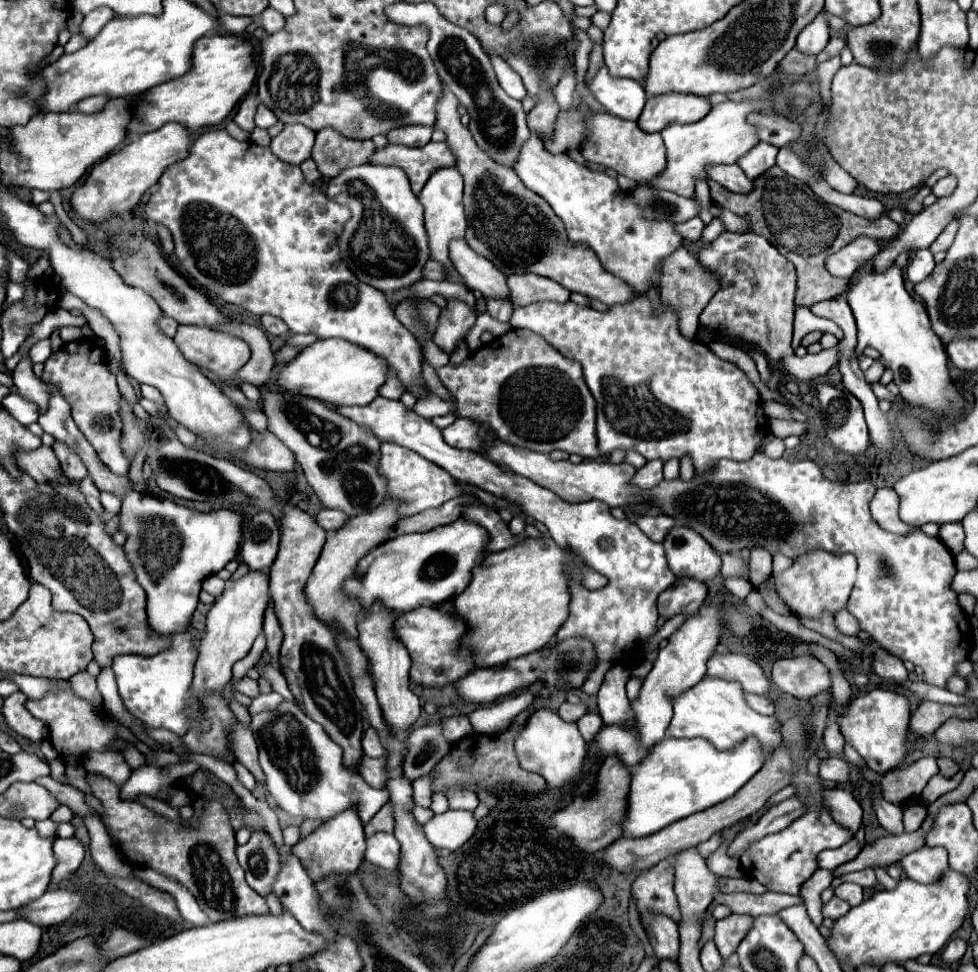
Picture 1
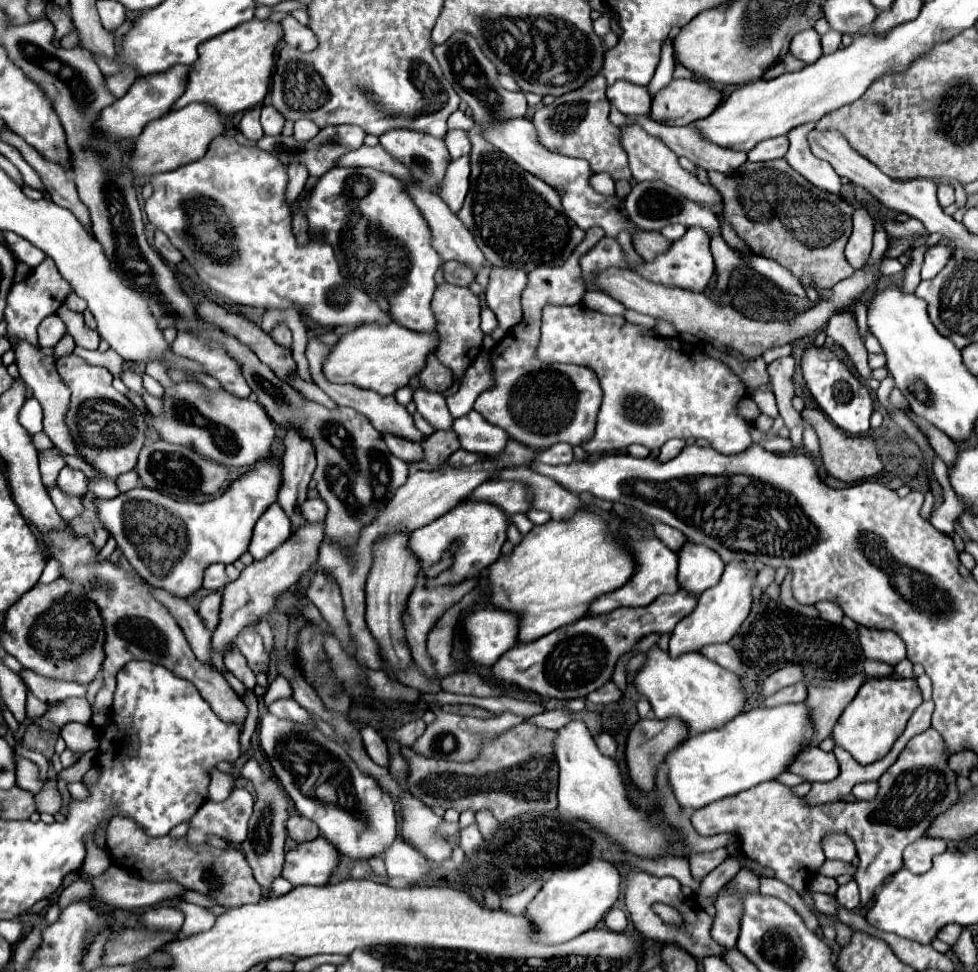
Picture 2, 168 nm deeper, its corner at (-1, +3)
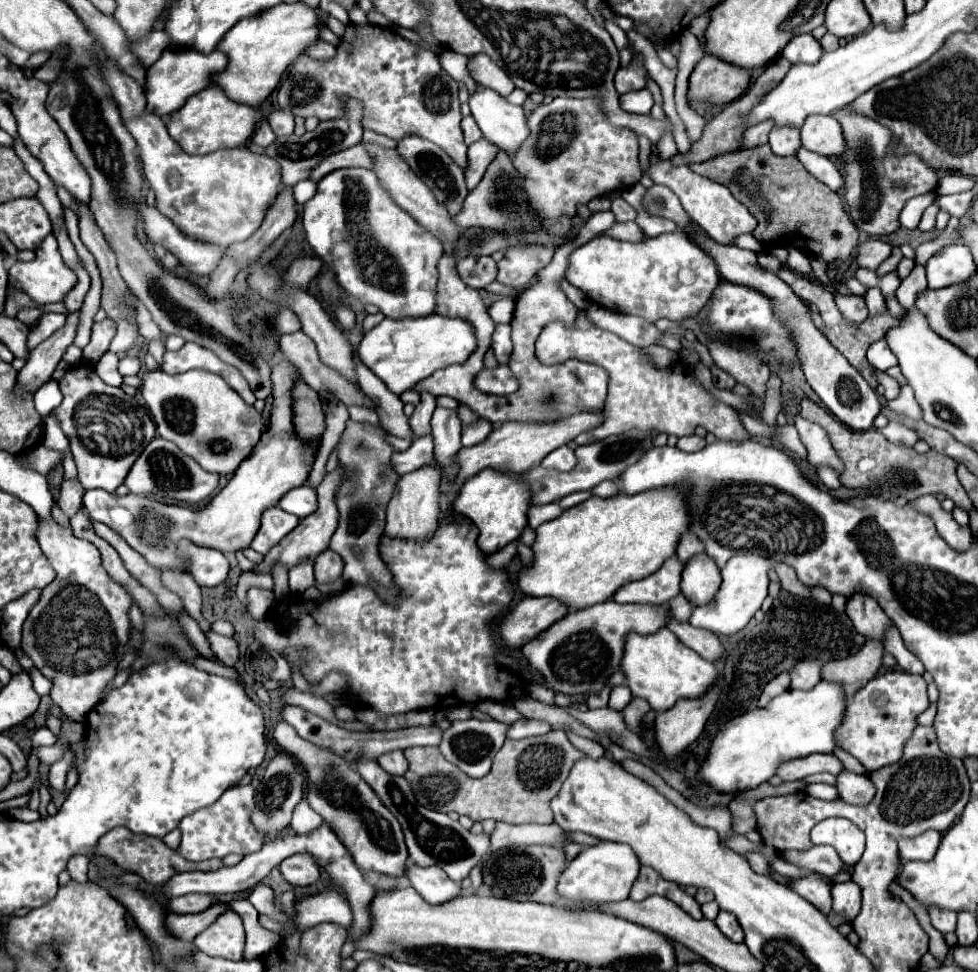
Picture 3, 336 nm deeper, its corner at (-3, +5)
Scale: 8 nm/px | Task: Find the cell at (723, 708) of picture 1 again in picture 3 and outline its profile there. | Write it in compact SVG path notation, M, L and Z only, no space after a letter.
M667 627L653 635L631 633L625 641L625 655L621 669L627 677L627 687L633 697L643 697L649 701L651 709L657 713L671 709L677 699L699 699L705 697L719 681L717 667L711 661L703 661L693 649L687 649Z

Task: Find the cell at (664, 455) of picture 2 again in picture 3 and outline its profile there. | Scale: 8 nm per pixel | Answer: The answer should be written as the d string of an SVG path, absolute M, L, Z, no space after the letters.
M689 435L689 437L679 437L677 441L677 447L681 451L699 451L705 447L705 439L697 437L697 435Z

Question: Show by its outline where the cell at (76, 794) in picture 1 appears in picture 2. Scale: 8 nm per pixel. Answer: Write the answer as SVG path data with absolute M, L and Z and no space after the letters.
M15 755L15 765L17 765L17 785L31 793L39 793L43 787L43 783L39 783L39 767L33 761L19 755Z

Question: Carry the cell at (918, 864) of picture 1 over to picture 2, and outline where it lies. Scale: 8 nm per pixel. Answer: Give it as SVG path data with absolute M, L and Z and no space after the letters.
M921 837L915 843L907 845L903 851L903 861L905 867L913 873L925 873L931 869L931 859L933 855L941 853L947 849L947 843L943 839L935 837Z

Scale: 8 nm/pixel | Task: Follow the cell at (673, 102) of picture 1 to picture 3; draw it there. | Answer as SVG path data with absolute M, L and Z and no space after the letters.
M705 55L689 77L687 101L693 111L699 105L727 105L743 95L749 83L749 71L723 63L711 55Z

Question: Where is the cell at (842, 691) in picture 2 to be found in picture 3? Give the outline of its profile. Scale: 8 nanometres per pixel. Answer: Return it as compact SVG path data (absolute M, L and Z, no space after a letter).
M867 641L859 653L823 665L821 679L841 685L845 697L849 699L877 675L881 667L881 657L883 657L883 645L877 641Z

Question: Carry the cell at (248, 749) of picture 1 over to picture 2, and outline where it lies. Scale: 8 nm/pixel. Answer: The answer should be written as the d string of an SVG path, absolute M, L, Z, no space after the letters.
M67 527L65 533L51 533L51 543L57 545L49 551L49 557L55 557L63 565L61 577L69 581L77 581L85 587L87 595L91 601L95 601L101 607L101 615L105 621L105 631L107 631L107 641L105 641L105 661L103 661L103 687L95 697L93 705L93 715L99 713L101 709L109 709L113 703L113 691L117 685L117 671L125 667L125 663L143 659L149 663L159 663L173 671L175 675L191 681L203 699L211 705L211 709L225 721L229 723L243 723L247 717L247 709L239 695L229 687L229 683L223 679L223 675L209 667L209 663L199 661L191 647L189 641L185 639L181 627L177 627L177 621L165 611L161 603L157 603L145 585L141 585L139 577L135 573L125 571L123 567L113 565L111 561L97 561L97 551L87 539L77 539L73 537L71 527Z

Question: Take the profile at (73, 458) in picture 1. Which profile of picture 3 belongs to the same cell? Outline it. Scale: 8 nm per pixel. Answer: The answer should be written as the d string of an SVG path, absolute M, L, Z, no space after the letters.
M63 479L59 493L59 507L67 517L73 517L83 505L83 485L77 479Z

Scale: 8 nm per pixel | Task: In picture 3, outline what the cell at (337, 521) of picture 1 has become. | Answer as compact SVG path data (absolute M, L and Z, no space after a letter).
M301 485L297 489L287 491L287 495L281 497L279 507L283 511L293 513L293 515L297 515L297 517L303 519L303 517L311 515L317 509L317 493L315 493L315 489Z

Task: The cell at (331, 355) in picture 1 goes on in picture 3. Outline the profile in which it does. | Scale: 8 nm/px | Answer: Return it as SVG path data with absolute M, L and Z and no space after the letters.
M437 313L403 321L391 321L385 317L363 335L363 341L357 347L361 363L367 365L387 385L387 389L397 395L413 389L435 369L463 363L471 351L475 351L475 335L471 325L467 325L463 319L449 319Z

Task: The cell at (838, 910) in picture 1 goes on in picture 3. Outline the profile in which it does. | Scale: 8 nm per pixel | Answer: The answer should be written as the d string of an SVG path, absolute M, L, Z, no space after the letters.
M819 875L795 881L793 889L811 905L815 905L821 913L831 911L831 887Z

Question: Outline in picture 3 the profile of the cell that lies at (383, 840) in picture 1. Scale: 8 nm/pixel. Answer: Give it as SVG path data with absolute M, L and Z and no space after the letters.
M407 863L405 879L425 901L433 905L449 901L451 897L457 897L461 893L461 887L455 881L451 881L443 873L443 869L439 869L439 865L419 867L415 863Z

